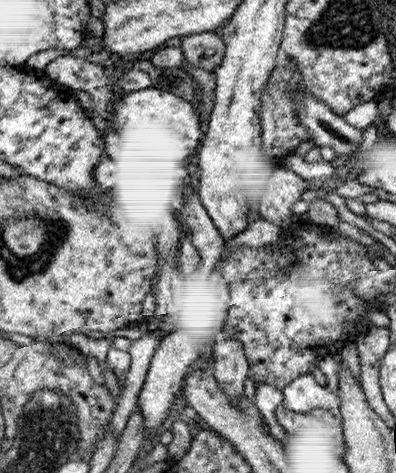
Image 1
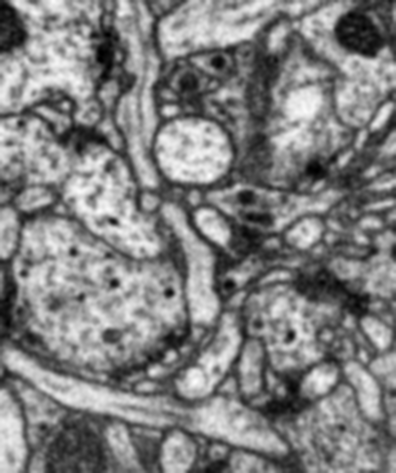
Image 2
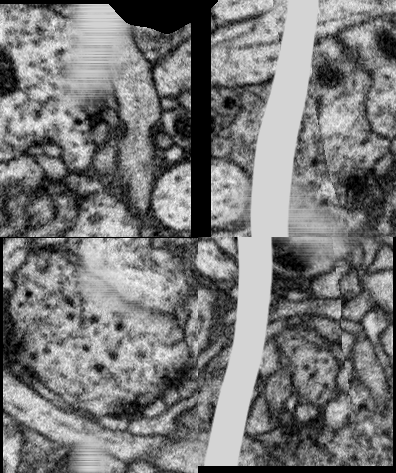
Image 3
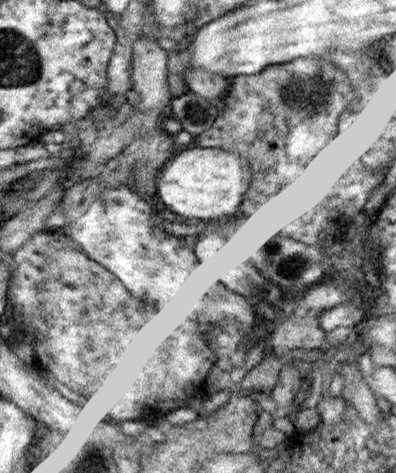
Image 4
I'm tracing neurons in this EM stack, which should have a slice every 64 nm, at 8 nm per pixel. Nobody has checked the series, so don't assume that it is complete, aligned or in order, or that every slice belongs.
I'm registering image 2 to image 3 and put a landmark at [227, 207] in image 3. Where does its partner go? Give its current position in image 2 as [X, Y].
[215, 166]

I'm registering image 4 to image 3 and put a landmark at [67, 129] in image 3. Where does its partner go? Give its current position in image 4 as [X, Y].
[80, 117]

